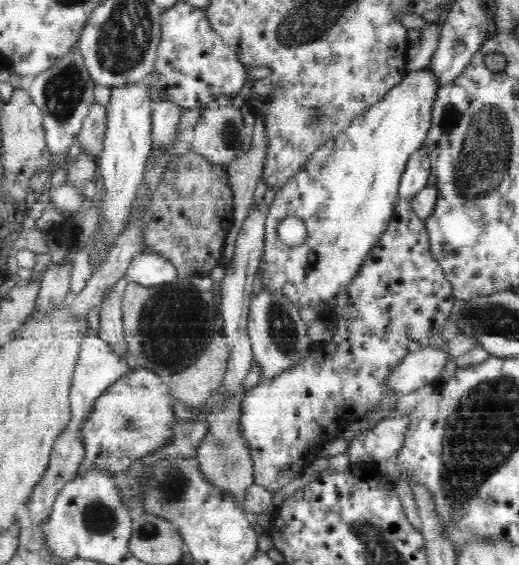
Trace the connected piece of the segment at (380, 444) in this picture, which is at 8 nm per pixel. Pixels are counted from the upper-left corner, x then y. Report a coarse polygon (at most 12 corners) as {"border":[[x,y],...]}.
{"border":[[412,415],[386,417],[365,433],[364,448],[375,461],[396,456]]}

